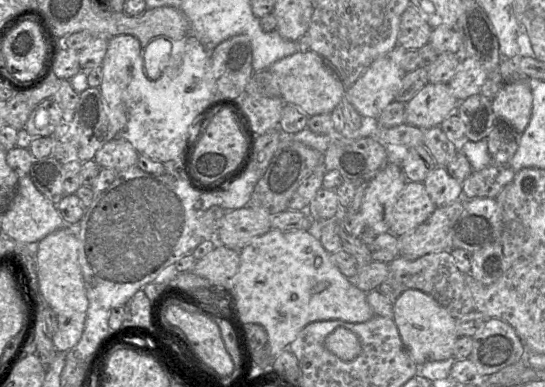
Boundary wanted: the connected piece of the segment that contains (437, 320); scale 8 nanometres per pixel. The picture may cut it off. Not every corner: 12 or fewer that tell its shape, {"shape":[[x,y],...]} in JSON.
{"shape":[[404,291],[392,318],[418,366],[453,358],[456,319]]}

